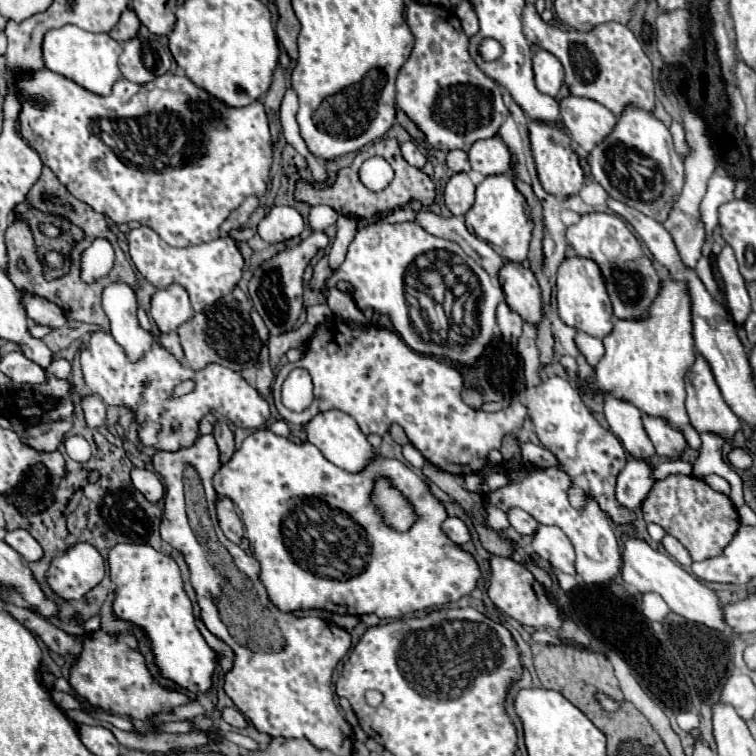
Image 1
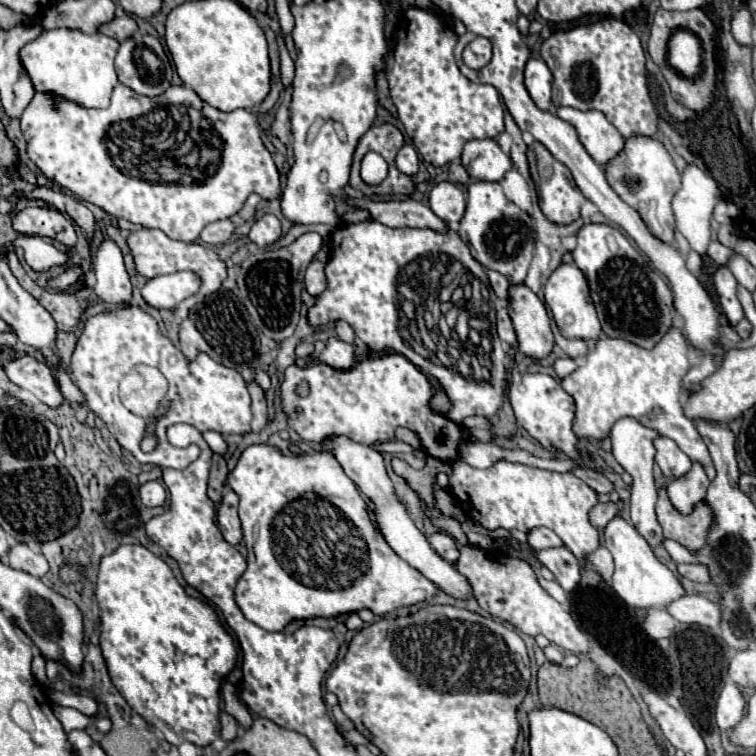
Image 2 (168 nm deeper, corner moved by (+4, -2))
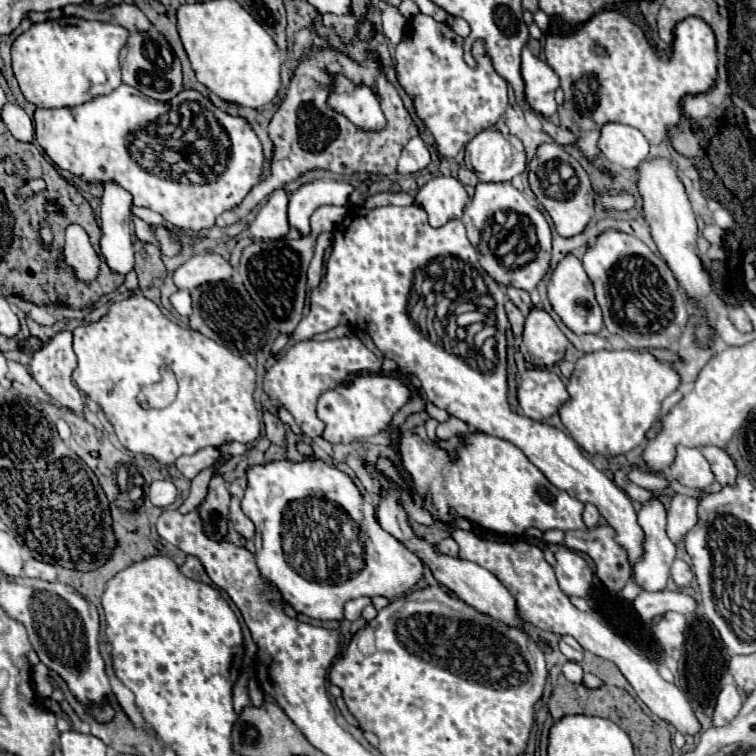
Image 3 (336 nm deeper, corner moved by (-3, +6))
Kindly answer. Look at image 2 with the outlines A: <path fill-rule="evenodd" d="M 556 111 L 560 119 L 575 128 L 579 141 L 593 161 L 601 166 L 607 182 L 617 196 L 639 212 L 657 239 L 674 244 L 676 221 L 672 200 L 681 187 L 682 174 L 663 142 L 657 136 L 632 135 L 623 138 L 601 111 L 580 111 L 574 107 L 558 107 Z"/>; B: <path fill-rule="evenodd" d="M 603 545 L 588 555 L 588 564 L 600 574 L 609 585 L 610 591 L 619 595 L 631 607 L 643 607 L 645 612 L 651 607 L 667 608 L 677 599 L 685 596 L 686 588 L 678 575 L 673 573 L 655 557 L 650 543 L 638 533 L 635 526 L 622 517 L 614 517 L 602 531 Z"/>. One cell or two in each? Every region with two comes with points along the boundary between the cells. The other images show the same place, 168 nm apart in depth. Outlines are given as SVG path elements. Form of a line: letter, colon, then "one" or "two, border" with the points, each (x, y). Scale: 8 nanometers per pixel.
A: two, border (625, 138), (621, 148), (601, 166)
B: two, border (602, 545), (610, 552), (613, 559), (613, 572), (609, 584)

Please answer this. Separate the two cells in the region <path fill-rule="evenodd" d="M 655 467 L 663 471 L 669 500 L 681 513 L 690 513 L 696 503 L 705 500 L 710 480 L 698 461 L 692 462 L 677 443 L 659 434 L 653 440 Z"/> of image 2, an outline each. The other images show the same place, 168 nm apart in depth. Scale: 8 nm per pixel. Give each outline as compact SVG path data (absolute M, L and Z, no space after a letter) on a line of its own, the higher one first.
M659 434L653 440L653 446L656 449L654 457L655 467L657 467L658 471L659 467L661 467L661 471L665 475L665 481L677 479L677 477L685 475L685 472L692 467L691 459L679 449L673 439Z
M698 461L692 462L692 467L685 475L677 479L665 481L669 500L681 513L690 513L696 503L705 500L710 480L705 469Z

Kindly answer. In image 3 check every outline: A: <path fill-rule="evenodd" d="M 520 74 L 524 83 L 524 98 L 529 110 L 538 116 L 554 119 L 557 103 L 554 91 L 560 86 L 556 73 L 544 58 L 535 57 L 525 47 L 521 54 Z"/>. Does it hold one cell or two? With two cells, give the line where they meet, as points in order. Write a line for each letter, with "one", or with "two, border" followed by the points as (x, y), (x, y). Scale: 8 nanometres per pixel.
A: one

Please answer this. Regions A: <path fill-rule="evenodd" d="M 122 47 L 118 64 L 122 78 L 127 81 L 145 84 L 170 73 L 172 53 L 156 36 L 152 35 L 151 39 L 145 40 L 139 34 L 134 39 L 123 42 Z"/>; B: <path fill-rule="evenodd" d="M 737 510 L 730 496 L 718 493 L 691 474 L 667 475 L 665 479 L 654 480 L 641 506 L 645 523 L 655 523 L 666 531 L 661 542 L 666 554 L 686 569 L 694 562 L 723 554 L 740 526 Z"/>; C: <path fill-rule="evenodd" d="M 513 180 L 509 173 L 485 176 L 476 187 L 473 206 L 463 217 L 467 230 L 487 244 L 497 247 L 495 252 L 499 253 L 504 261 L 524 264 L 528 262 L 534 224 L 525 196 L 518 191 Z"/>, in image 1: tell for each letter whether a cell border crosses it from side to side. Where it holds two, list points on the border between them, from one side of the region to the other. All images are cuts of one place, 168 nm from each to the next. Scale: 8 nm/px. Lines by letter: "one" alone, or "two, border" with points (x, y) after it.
A: one
B: two, border (667, 534), (670, 534), (694, 561)
C: one

